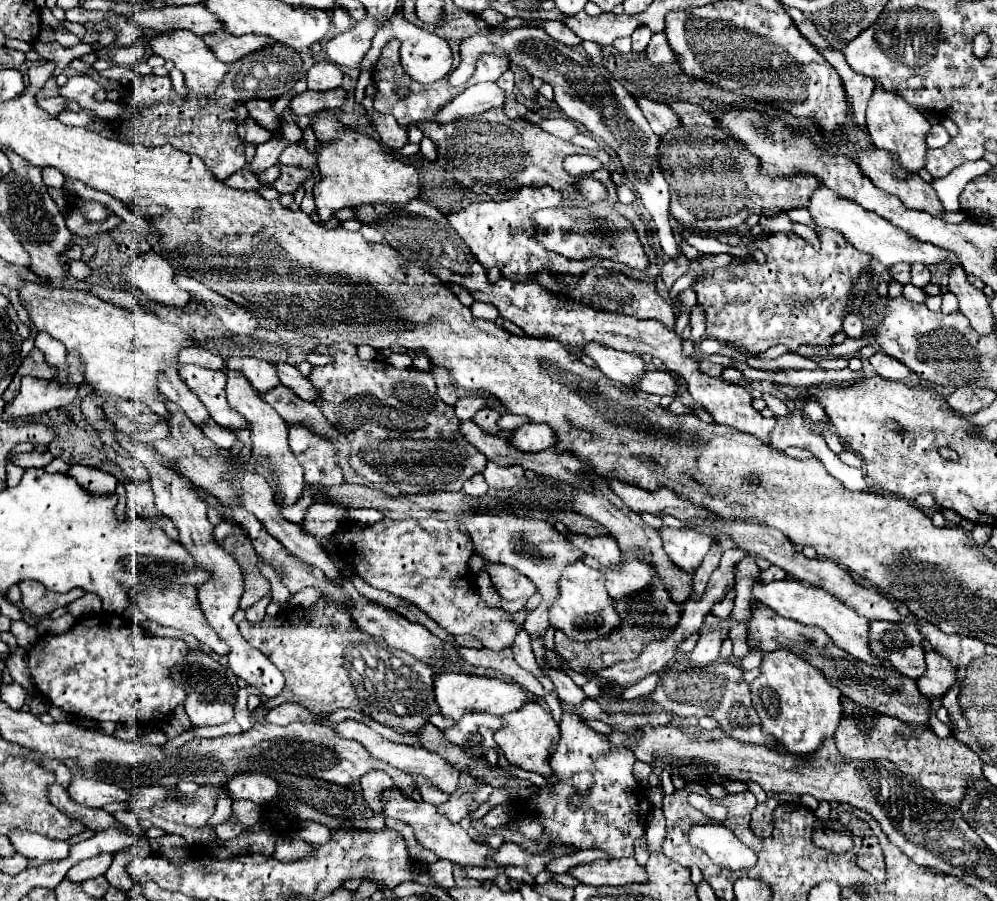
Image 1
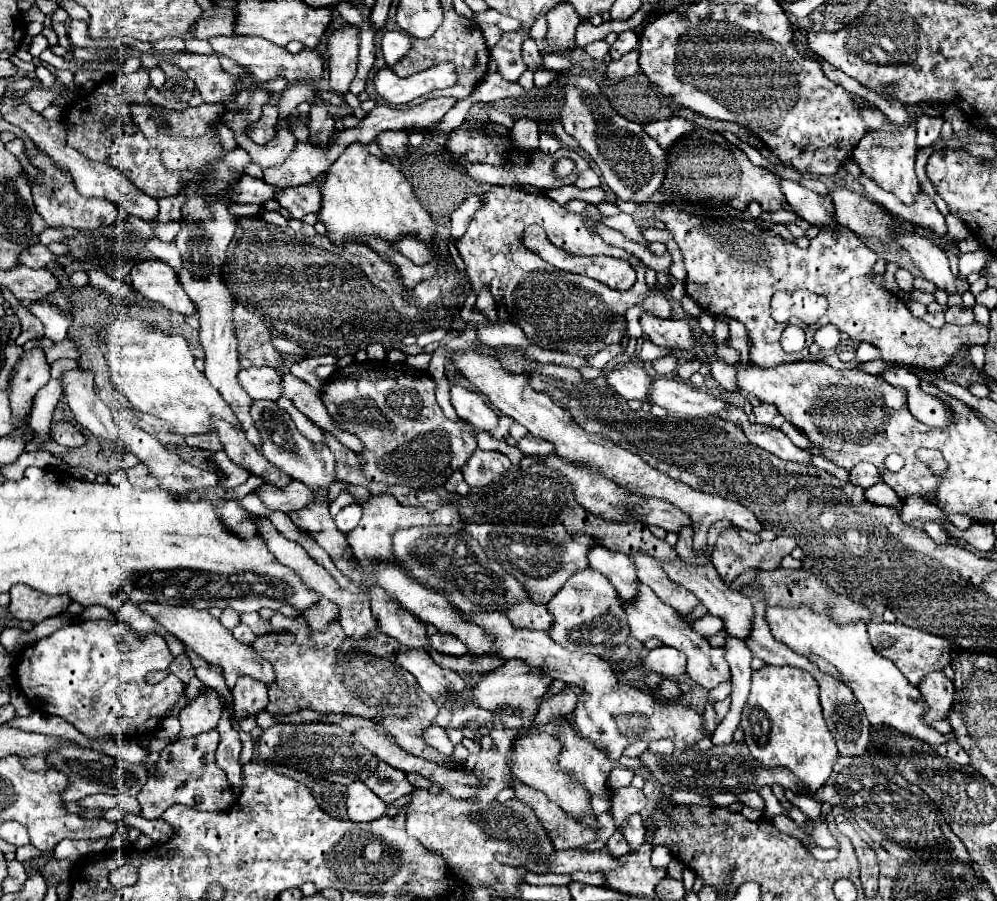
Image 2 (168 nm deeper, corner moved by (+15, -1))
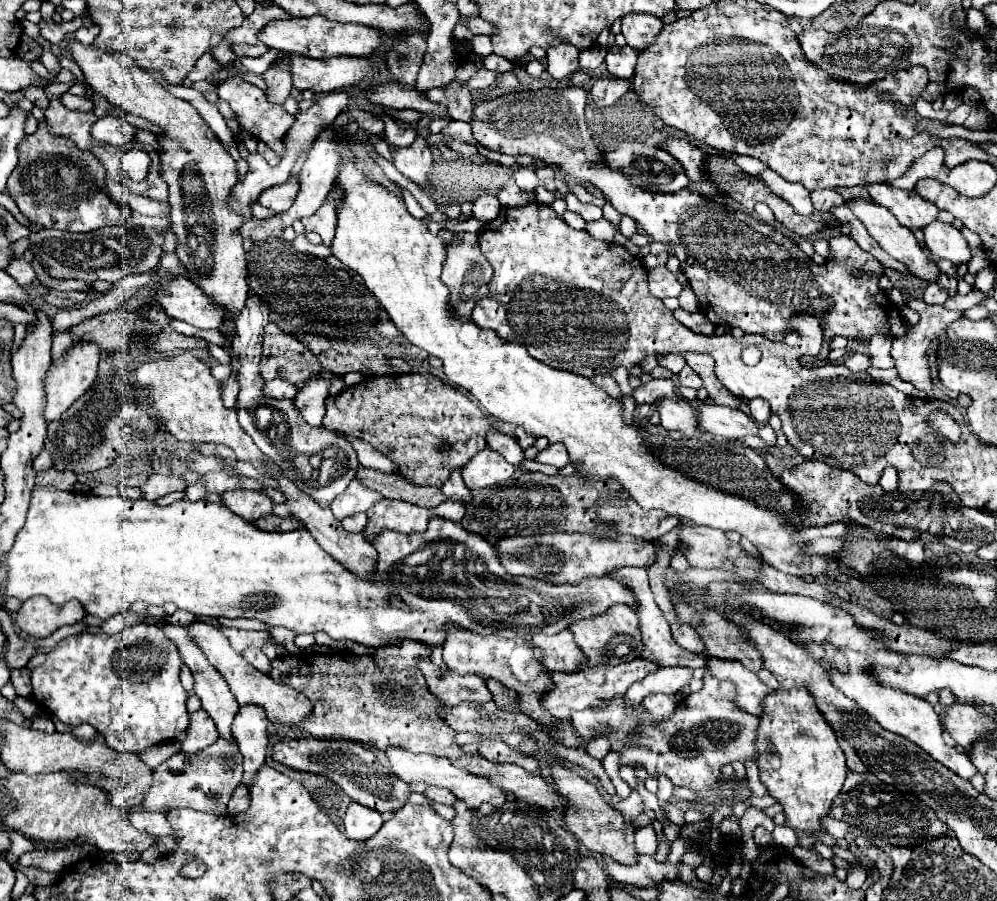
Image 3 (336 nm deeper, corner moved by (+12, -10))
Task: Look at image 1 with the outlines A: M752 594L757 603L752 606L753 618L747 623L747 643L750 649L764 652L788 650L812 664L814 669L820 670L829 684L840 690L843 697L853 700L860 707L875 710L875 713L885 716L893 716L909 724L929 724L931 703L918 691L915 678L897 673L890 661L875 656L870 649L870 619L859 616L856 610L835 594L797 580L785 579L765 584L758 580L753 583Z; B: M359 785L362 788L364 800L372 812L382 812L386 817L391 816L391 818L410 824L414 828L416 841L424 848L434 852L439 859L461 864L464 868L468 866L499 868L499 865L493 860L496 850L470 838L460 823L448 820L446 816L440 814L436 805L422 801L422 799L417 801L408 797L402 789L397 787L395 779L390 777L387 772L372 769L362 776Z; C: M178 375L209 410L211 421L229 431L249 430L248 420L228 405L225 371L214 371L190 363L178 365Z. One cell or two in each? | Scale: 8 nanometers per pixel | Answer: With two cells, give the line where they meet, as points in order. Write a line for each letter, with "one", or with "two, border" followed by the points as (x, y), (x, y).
A: two, border (757, 603), (768, 605), (780, 616), (819, 627), (840, 648), (865, 663), (895, 671)
B: two, border (397, 788), (390, 789), (382, 797), (384, 806), (381, 811)
C: one

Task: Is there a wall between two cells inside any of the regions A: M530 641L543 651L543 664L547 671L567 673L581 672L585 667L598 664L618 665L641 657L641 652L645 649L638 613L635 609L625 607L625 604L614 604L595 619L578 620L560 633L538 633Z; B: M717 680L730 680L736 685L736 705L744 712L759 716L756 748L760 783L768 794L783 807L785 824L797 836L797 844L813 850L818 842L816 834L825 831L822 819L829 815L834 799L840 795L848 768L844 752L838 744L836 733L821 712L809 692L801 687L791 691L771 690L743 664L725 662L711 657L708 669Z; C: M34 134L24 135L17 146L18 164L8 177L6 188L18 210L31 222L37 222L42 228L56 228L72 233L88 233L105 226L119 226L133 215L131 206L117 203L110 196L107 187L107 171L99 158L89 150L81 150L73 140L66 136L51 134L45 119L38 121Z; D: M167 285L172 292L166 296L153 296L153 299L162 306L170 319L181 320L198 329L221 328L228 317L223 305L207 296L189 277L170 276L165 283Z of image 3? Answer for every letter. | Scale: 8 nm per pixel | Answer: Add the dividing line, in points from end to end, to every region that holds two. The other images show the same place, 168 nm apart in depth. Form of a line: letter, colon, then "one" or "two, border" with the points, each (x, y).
A: two, border (569, 628), (574, 641), (586, 657), (587, 666)
B: two, border (772, 690), (763, 699), (759, 715)
C: one
D: one

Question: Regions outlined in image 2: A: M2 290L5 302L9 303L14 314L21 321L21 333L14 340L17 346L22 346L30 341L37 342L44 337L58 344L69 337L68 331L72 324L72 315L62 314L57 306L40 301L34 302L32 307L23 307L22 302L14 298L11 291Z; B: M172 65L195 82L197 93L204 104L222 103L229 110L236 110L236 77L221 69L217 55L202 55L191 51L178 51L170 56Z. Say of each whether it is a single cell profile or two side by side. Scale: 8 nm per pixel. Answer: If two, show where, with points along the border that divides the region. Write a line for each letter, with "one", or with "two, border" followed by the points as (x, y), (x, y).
A: two, border (28, 308), (42, 324), (44, 336)
B: one

